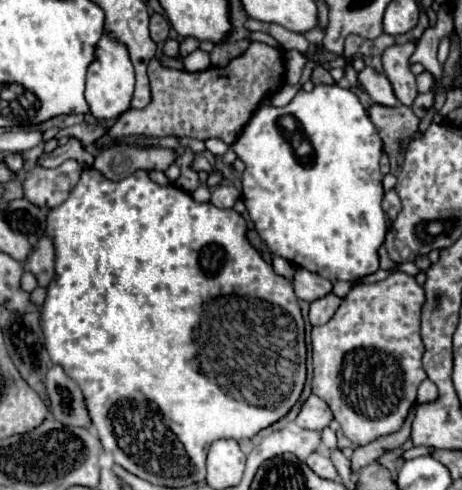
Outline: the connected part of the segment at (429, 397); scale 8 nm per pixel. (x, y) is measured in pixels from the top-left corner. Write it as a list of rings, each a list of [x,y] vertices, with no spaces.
[[[424,379],[418,387],[418,403],[426,403],[426,401],[434,401],[438,397],[438,389],[430,379]]]

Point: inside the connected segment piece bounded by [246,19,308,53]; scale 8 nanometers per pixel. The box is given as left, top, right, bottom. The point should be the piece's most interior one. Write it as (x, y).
(286, 38)

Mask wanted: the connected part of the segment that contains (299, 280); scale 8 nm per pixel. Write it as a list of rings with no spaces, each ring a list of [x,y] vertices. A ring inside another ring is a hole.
[[[304,267],[296,269],[292,285],[294,285],[296,297],[304,299],[308,303],[312,303],[314,299],[320,299],[320,297],[324,297],[326,293],[332,291],[332,283],[328,279],[316,275],[316,273],[312,273],[312,271],[304,269]]]

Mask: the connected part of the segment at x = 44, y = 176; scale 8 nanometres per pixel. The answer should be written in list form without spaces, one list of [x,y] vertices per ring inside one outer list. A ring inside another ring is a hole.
[[[68,159],[56,169],[34,167],[24,181],[24,195],[28,201],[44,209],[46,213],[62,205],[82,175],[78,161]]]

